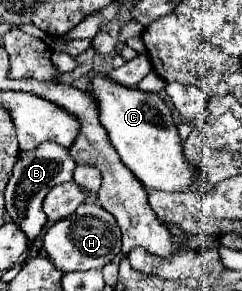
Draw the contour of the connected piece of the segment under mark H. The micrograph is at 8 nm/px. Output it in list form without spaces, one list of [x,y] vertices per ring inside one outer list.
[[[96,202],[80,204],[72,216],[50,226],[42,238],[42,244],[60,272],[102,268],[112,262],[112,258],[118,256],[122,250],[120,228],[116,224],[116,218],[110,212],[102,210],[102,206],[98,206]]]

